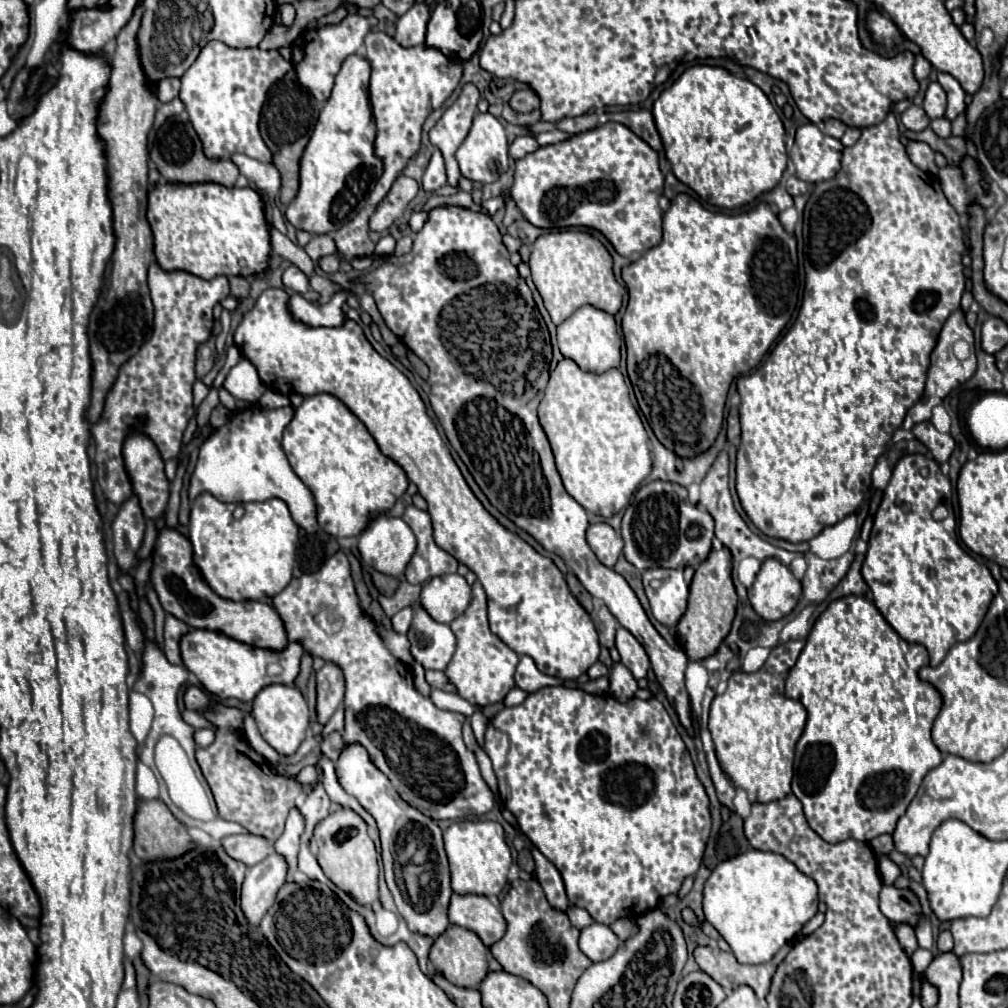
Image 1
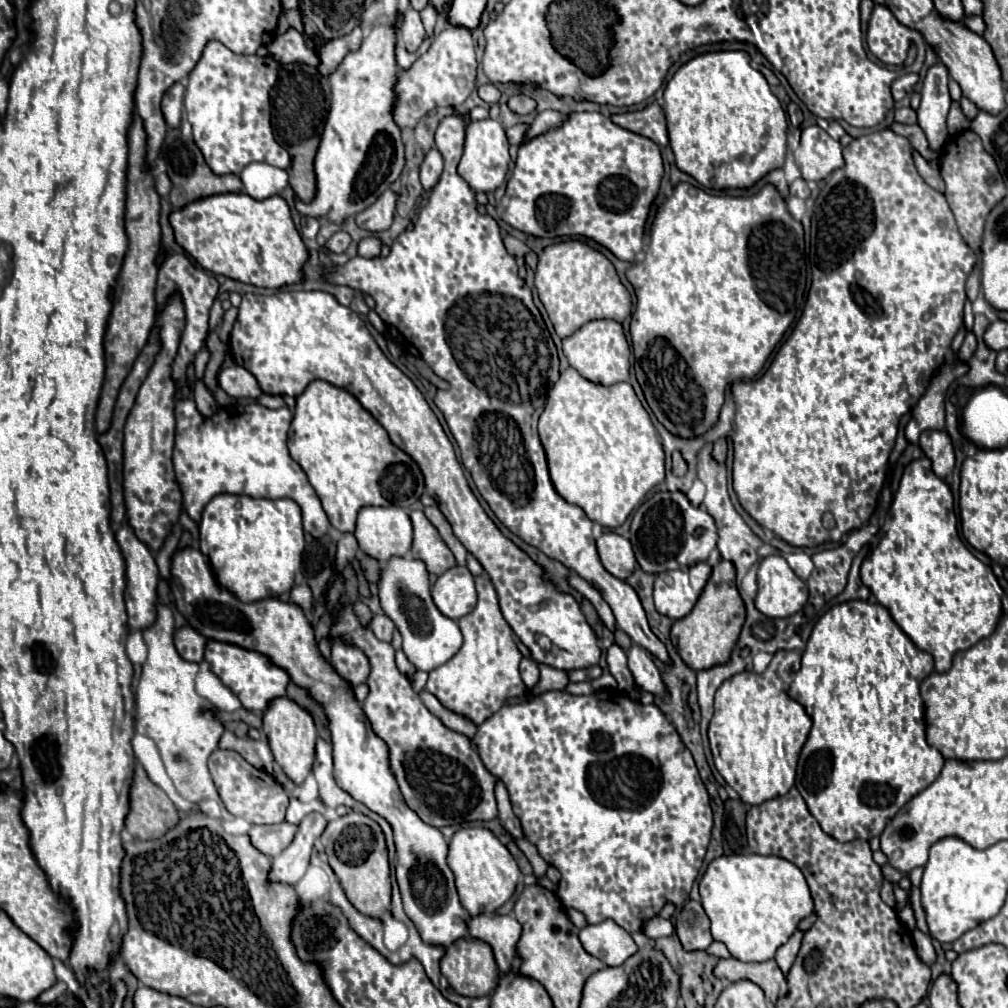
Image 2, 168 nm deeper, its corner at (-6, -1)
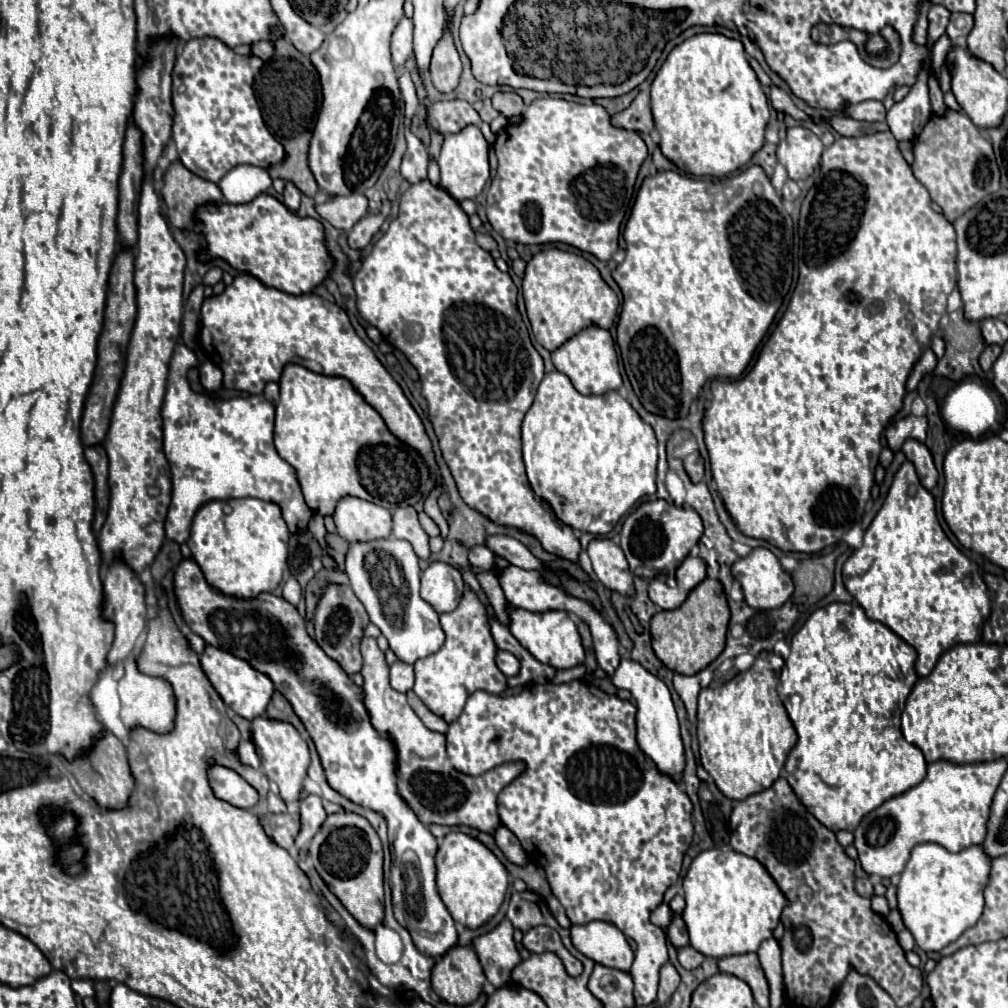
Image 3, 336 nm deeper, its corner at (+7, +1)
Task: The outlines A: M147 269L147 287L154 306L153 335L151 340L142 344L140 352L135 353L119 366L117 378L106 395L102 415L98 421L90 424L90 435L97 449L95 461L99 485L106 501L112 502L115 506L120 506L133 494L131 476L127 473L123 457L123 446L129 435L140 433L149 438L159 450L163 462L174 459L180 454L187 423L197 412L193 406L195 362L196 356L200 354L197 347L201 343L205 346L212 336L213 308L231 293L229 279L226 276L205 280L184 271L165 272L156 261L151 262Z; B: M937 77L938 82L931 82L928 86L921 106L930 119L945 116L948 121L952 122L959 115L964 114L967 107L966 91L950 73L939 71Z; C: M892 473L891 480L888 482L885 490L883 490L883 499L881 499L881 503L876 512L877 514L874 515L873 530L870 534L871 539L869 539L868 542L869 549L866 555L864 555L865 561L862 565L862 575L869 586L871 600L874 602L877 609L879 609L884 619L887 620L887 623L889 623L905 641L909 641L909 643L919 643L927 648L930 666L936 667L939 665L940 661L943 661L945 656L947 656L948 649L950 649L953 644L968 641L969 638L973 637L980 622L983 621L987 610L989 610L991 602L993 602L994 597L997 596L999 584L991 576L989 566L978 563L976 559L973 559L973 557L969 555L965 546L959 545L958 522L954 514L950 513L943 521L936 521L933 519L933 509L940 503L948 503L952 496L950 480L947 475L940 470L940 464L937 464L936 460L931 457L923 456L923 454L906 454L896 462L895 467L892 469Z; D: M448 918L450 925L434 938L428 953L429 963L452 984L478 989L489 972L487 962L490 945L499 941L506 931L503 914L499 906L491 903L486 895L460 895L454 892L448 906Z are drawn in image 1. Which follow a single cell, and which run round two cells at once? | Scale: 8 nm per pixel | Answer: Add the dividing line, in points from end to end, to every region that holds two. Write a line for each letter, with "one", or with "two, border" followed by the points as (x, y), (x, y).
A: one
B: two, border (938, 81), (946, 95), (944, 115)
C: one
D: two, border (450, 924), (459, 924), (469, 928), (488, 949)

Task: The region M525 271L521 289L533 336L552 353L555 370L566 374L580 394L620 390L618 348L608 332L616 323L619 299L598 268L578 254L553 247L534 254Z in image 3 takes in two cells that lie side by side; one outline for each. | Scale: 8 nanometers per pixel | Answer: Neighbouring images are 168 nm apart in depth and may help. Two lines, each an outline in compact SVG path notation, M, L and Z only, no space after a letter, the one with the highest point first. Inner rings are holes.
M557 247L548 248L534 254L525 271L521 289L527 316L533 336L549 352L587 326L610 329L616 323L620 311L618 296L586 258Z
M587 326L552 351L555 370L566 374L580 394L604 394L609 390L620 390L623 386L618 368L618 348L608 331L600 326Z

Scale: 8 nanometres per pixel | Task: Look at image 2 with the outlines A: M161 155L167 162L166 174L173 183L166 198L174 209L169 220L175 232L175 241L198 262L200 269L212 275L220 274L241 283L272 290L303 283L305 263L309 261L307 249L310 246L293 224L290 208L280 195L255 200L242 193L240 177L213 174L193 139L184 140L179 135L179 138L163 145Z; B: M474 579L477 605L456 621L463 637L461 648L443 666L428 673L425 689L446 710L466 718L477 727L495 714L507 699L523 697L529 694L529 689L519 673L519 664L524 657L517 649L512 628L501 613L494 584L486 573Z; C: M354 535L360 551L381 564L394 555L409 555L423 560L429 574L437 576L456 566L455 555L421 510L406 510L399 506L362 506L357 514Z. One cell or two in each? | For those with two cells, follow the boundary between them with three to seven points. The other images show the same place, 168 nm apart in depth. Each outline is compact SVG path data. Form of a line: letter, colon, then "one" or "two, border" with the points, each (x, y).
A: two, border (241, 191), (216, 193), (191, 201), (174, 210)
B: one
C: two, border (409, 510), (412, 540), (407, 552), (408, 554)

